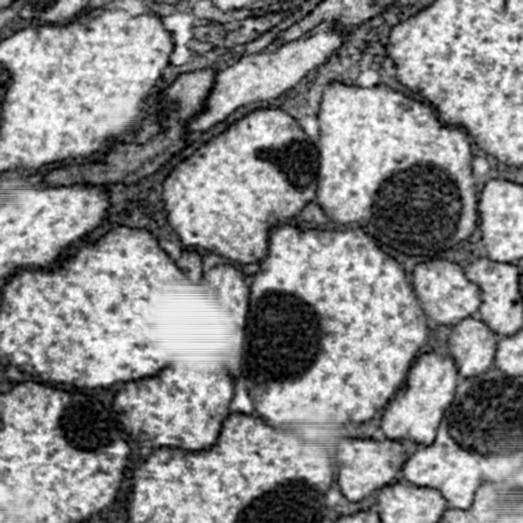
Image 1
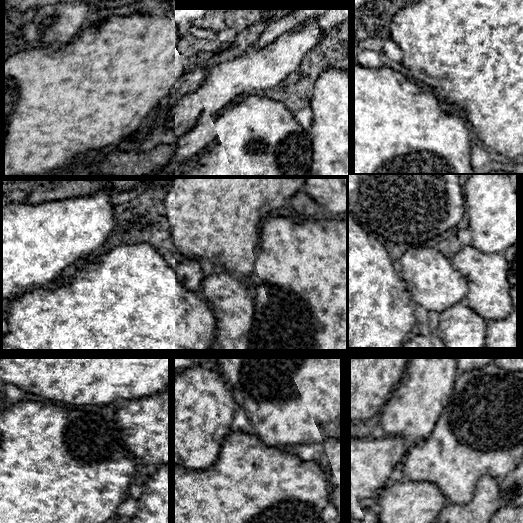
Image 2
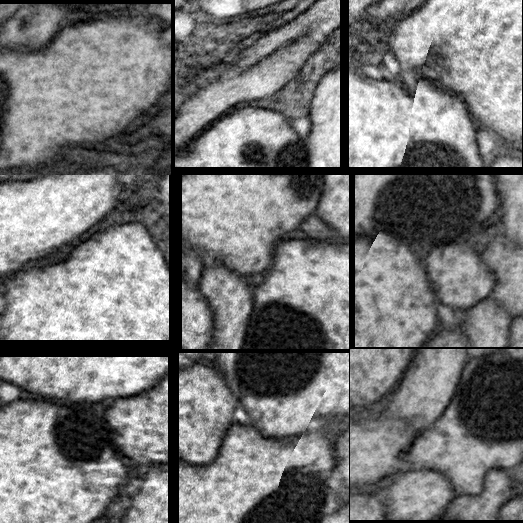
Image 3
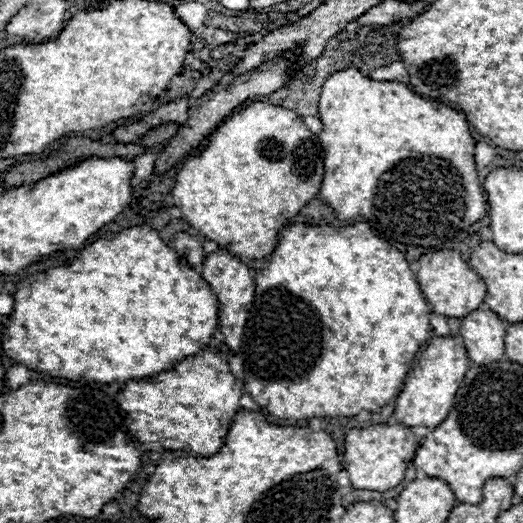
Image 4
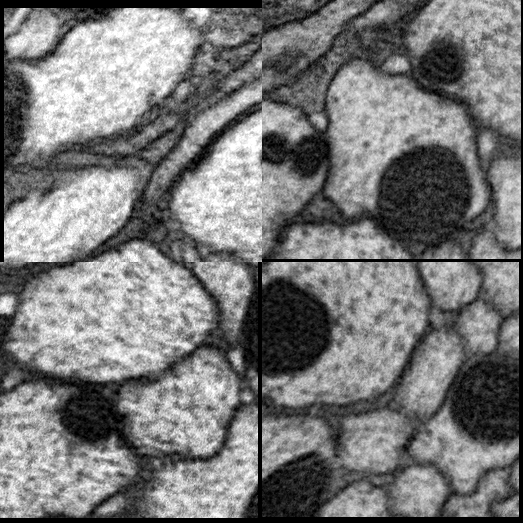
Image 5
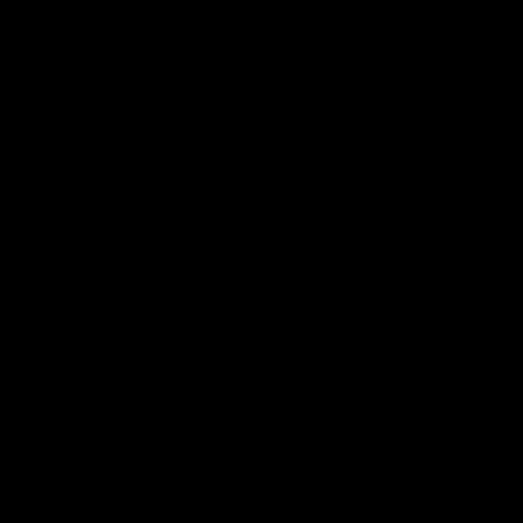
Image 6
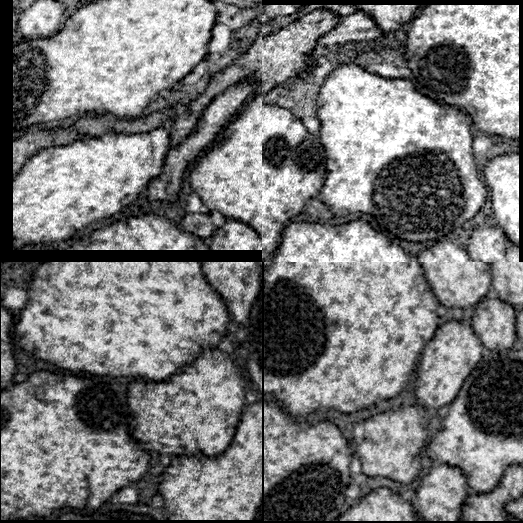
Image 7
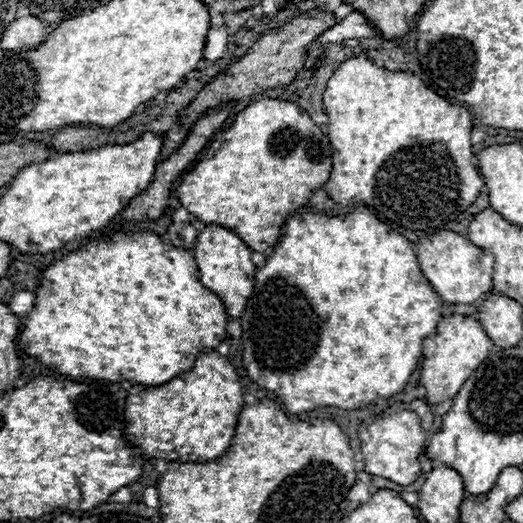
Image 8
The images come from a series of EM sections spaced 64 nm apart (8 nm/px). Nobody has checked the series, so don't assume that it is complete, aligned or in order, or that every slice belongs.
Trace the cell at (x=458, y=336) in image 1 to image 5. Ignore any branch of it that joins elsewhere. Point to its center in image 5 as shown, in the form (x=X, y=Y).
(x=477, y=323)

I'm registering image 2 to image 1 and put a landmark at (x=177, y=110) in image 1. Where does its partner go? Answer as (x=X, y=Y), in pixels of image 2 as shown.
(x=178, y=126)

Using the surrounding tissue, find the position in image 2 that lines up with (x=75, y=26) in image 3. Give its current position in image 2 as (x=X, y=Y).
(x=95, y=25)

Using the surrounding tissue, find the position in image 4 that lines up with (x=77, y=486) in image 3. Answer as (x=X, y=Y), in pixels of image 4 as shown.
(x=90, y=470)

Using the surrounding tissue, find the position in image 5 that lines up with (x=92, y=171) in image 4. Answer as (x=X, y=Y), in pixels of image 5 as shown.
(x=96, y=184)

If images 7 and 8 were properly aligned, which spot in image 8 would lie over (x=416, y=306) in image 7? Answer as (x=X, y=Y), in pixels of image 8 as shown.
(x=414, y=304)

